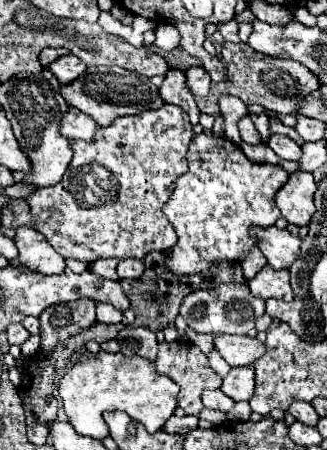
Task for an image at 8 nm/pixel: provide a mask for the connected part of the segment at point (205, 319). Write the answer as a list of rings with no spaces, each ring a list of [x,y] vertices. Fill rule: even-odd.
[[[220,284],[210,290],[196,290],[188,294],[180,306],[180,316],[188,326],[200,334],[248,334],[256,318],[264,314],[264,300],[254,298],[246,284]]]

